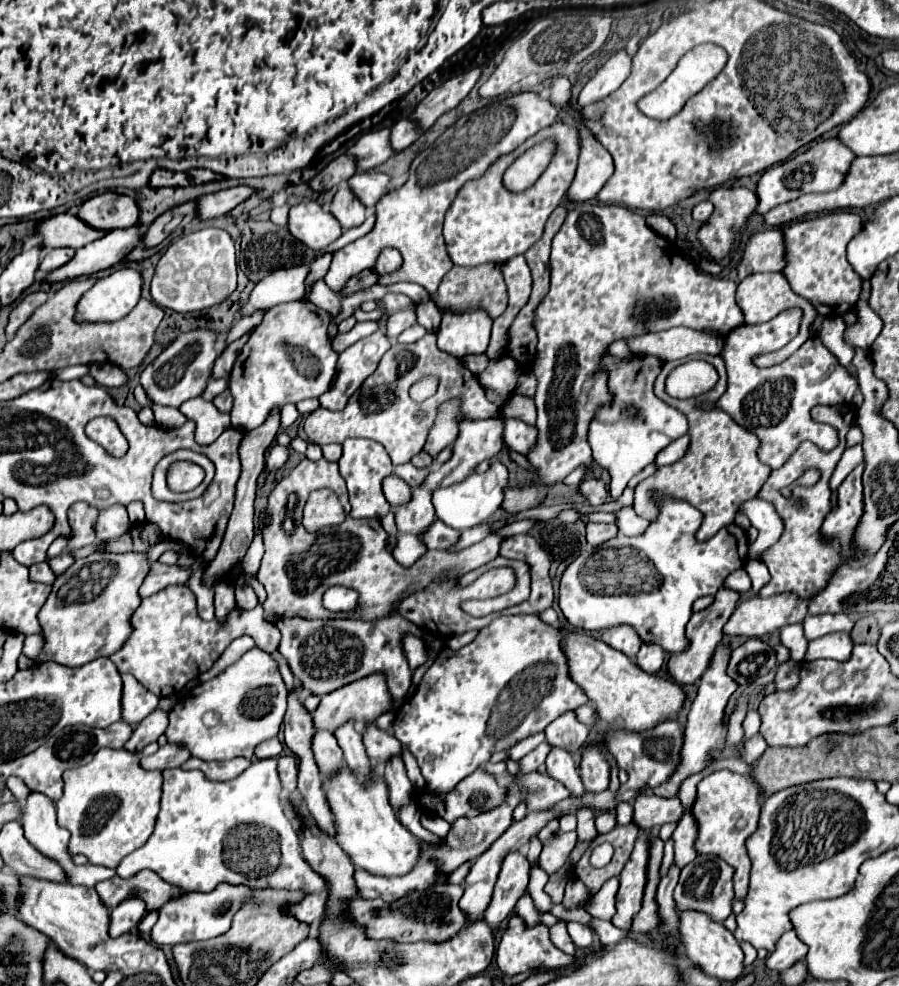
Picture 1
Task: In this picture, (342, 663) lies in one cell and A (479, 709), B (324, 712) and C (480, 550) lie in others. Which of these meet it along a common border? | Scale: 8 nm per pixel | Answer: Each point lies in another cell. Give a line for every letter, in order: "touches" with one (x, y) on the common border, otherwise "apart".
A: touches (403, 704)
B: touches (362, 679)
C: touches (340, 617)

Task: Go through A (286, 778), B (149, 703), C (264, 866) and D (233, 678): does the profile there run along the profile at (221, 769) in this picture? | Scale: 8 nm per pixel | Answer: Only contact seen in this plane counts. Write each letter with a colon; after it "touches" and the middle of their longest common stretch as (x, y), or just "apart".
A: apart
B: apart
C: touches (215, 780)
D: touches (221, 760)

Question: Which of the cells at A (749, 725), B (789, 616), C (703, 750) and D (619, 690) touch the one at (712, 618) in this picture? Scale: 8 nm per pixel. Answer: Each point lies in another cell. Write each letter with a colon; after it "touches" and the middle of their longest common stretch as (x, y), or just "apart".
A: apart
B: touches (727, 620)
C: touches (710, 661)
D: touches (675, 681)

